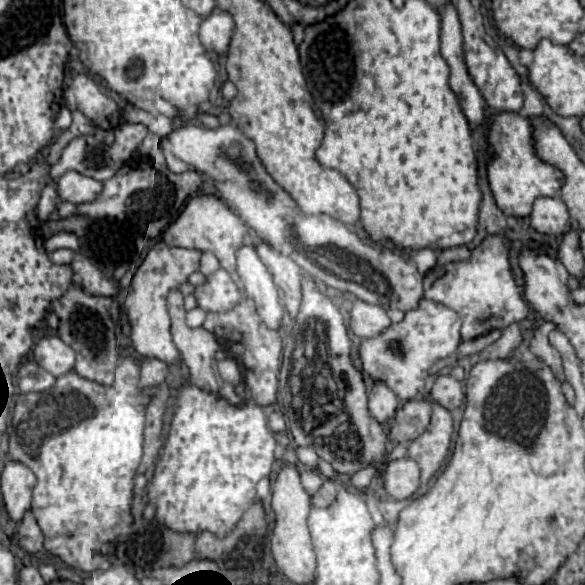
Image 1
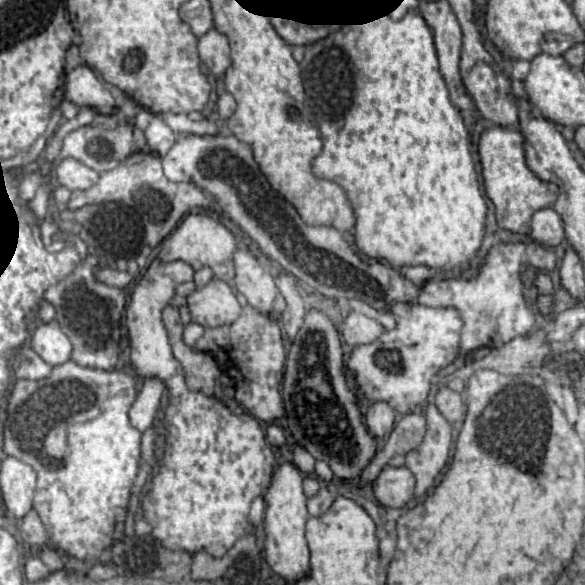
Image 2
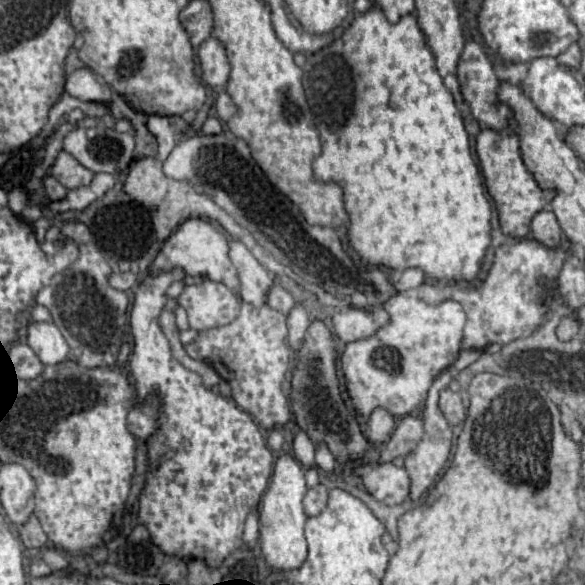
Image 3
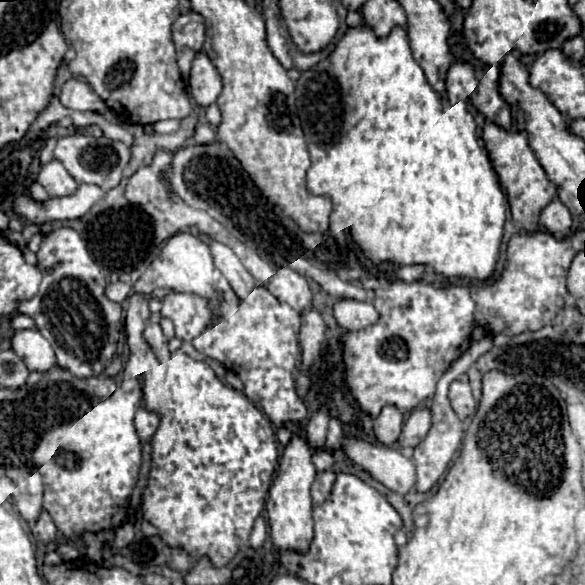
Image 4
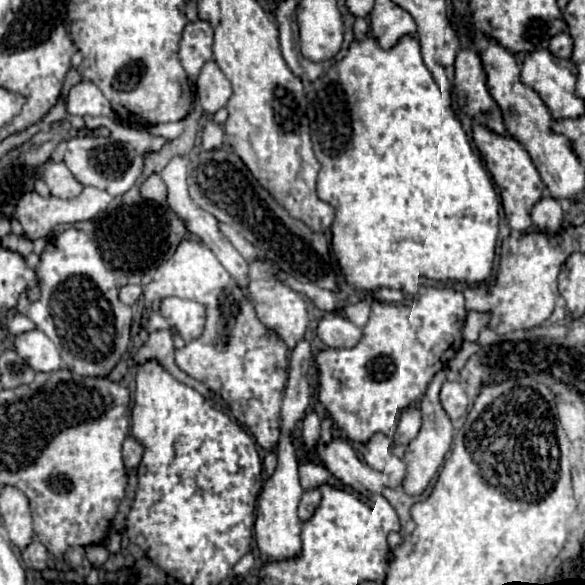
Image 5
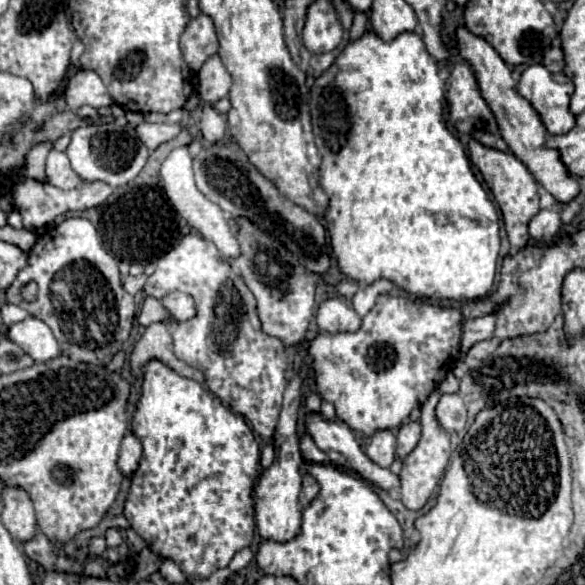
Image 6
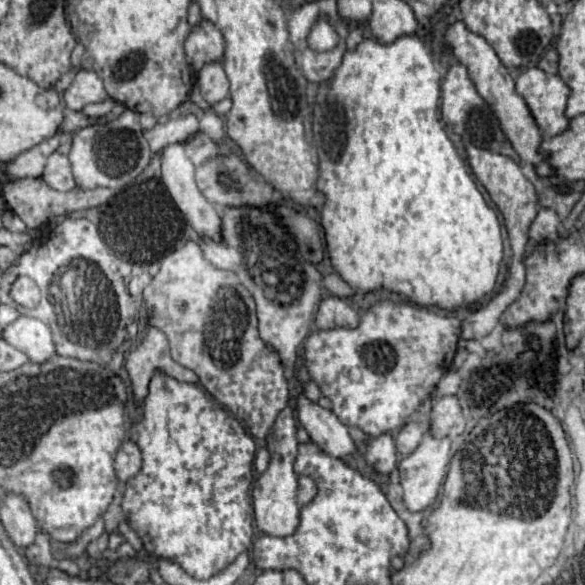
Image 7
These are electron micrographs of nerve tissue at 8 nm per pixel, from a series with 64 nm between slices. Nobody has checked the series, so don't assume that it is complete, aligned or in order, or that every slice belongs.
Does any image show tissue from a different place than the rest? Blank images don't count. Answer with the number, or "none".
none

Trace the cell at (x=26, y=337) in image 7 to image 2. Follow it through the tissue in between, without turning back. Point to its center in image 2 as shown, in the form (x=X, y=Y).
(x=49, y=341)

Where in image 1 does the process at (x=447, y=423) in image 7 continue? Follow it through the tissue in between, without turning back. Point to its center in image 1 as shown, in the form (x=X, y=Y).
(x=447, y=392)

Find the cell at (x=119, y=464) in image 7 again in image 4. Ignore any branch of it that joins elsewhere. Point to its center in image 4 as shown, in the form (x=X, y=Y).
(x=148, y=423)

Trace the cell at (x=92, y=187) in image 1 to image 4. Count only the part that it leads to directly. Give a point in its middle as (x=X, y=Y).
(x=54, y=178)

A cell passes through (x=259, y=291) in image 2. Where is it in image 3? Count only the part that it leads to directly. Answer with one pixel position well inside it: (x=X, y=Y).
(x=255, y=281)

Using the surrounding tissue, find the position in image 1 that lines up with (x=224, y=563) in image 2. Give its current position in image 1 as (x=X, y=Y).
(x=225, y=552)

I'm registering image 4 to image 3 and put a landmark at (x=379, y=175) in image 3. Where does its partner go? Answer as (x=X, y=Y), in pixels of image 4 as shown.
(x=369, y=184)

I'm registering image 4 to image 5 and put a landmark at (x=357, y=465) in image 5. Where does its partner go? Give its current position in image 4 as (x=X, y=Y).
(x=368, y=445)

